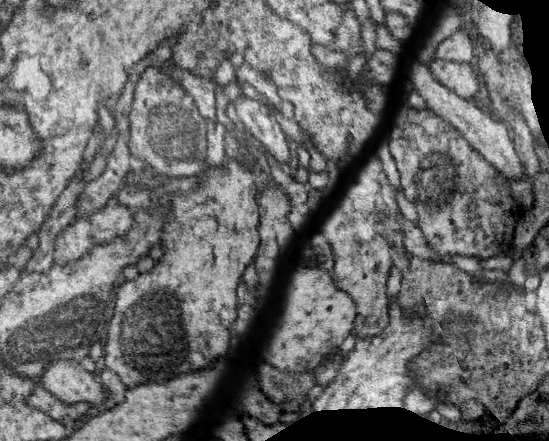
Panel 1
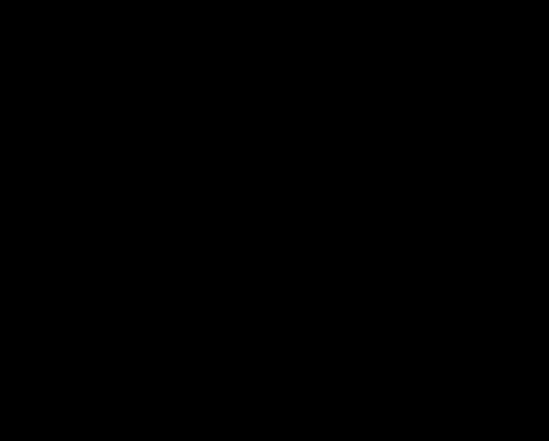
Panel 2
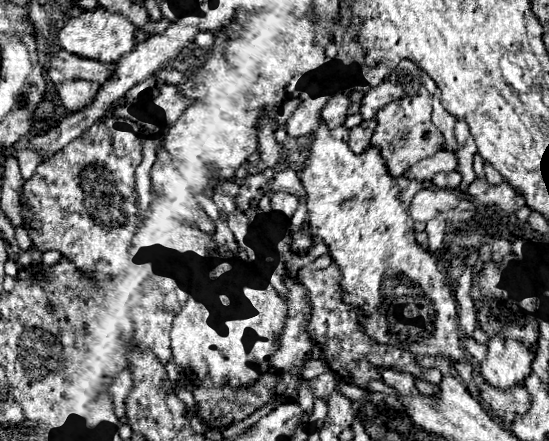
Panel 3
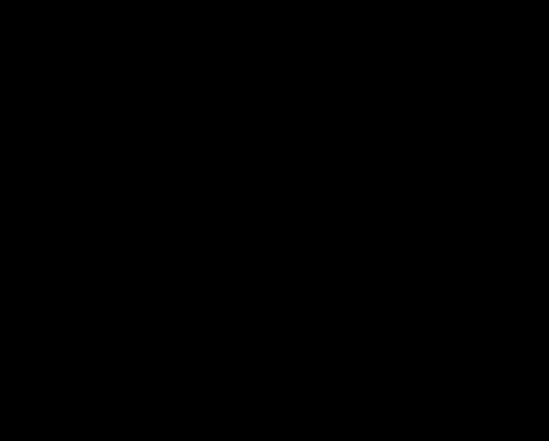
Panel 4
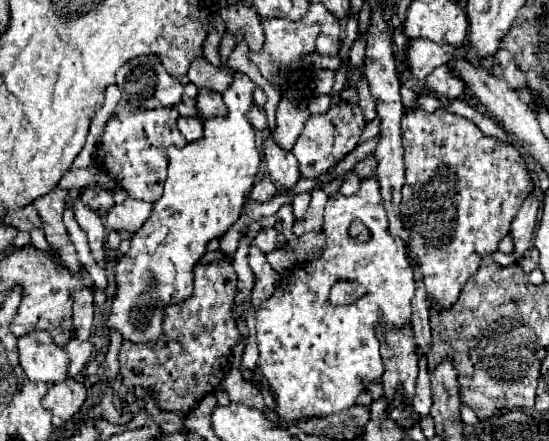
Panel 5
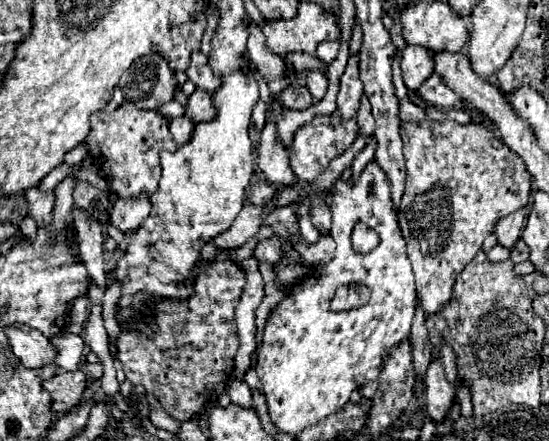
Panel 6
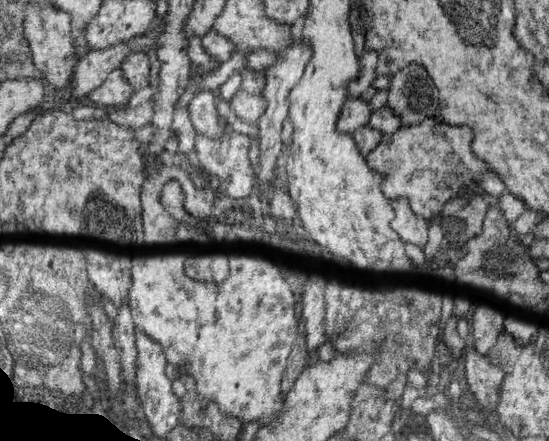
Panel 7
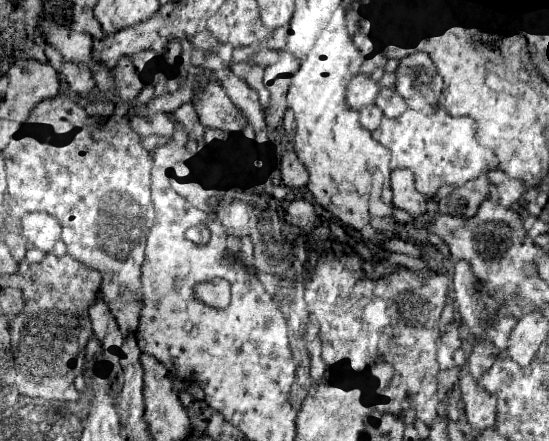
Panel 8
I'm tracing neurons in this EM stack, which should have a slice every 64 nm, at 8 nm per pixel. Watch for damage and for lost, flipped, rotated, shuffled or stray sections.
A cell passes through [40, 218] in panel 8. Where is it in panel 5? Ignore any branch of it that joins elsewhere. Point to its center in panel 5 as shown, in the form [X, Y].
[523, 225]

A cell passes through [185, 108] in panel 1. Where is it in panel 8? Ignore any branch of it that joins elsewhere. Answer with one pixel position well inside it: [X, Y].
[440, 150]

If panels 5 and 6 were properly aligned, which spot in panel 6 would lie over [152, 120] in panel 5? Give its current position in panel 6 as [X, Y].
[151, 121]

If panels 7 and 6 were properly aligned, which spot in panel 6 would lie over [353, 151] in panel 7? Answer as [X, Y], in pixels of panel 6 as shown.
[186, 137]

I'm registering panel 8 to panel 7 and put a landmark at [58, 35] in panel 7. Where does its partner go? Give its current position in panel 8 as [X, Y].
[65, 19]

